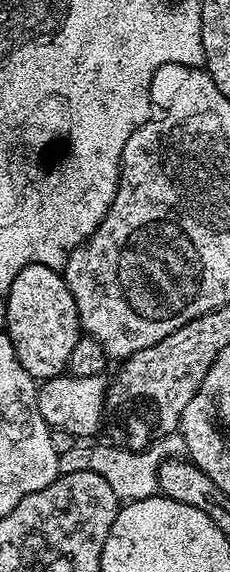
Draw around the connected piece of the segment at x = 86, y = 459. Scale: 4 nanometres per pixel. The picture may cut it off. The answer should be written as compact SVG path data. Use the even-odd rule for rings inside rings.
M177 431L169 433L142 450L130 450L112 443L78 443L74 448L60 454L59 471L62 475L74 473L92 473L102 475L106 483L113 488L117 500L123 502L141 501L157 494L157 471L162 462L170 458L185 458L188 454L185 439Z

